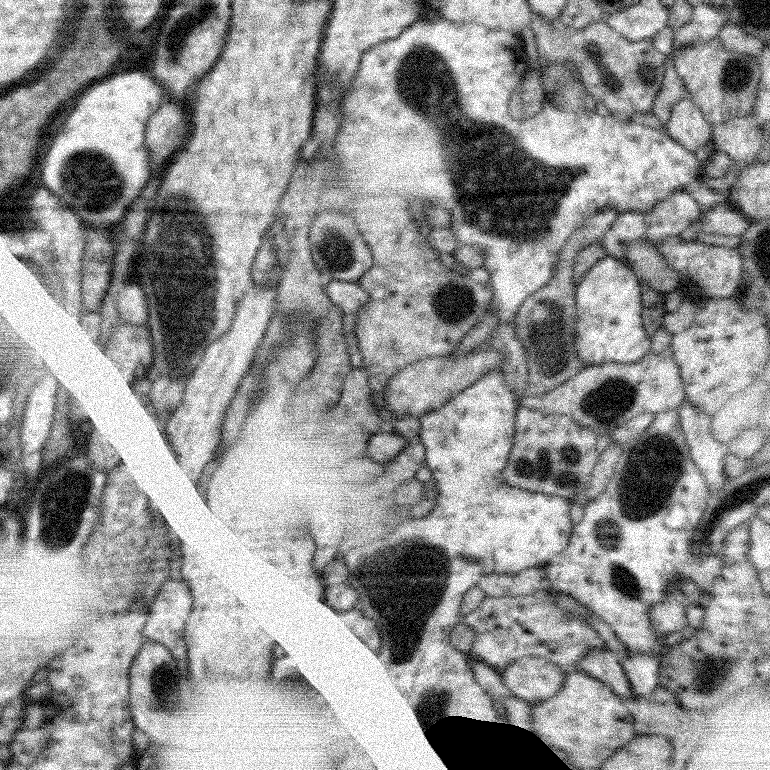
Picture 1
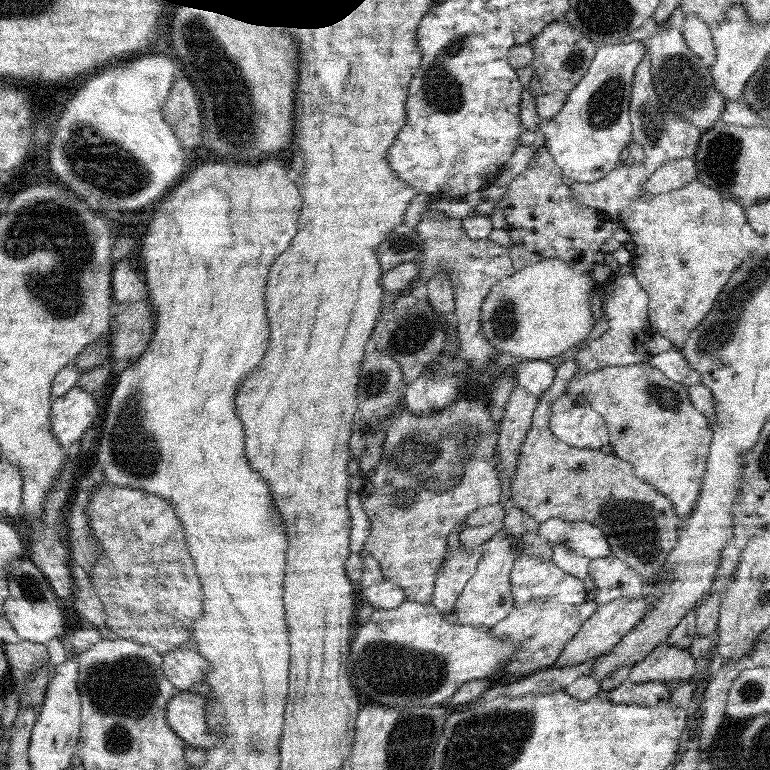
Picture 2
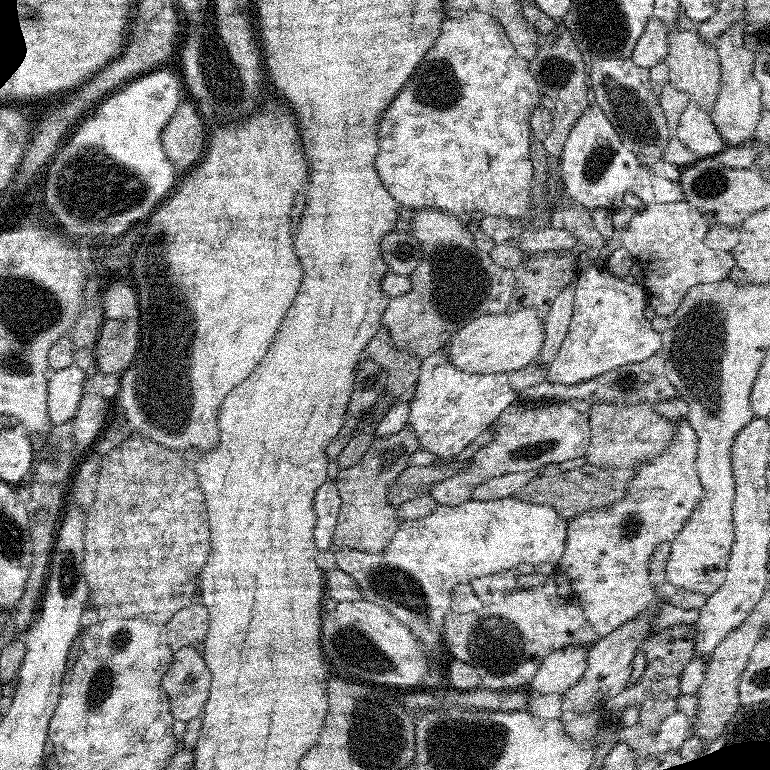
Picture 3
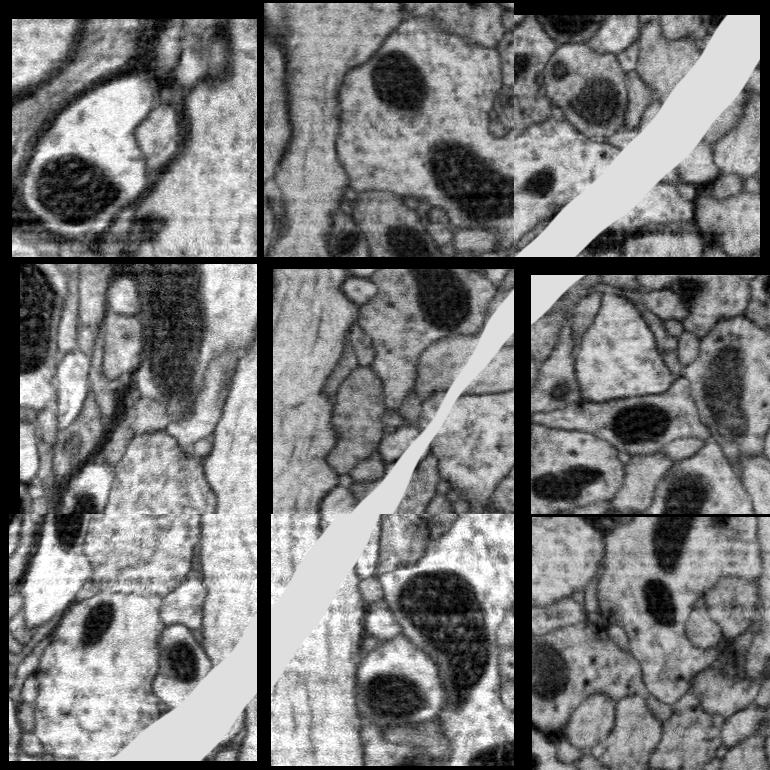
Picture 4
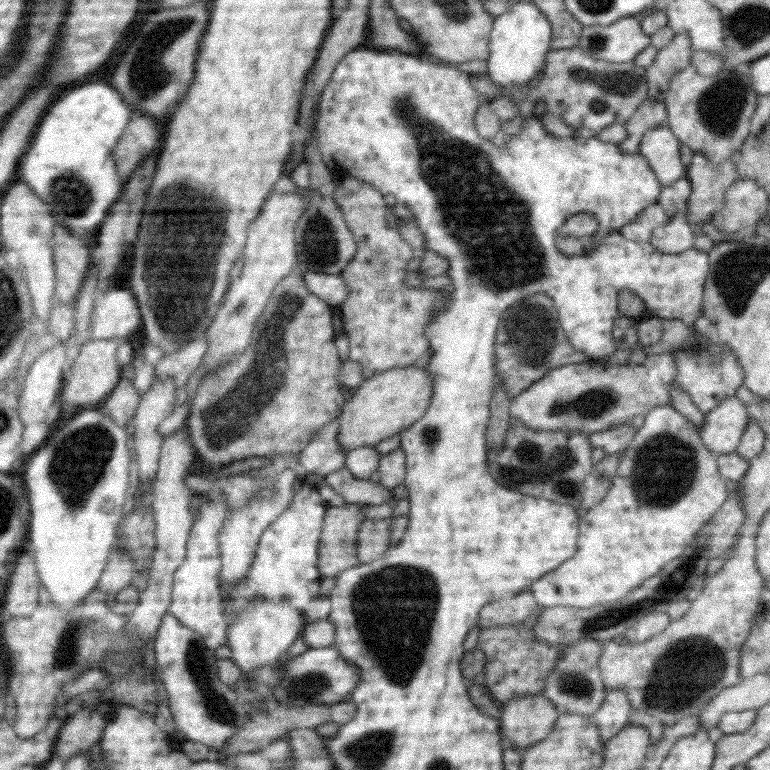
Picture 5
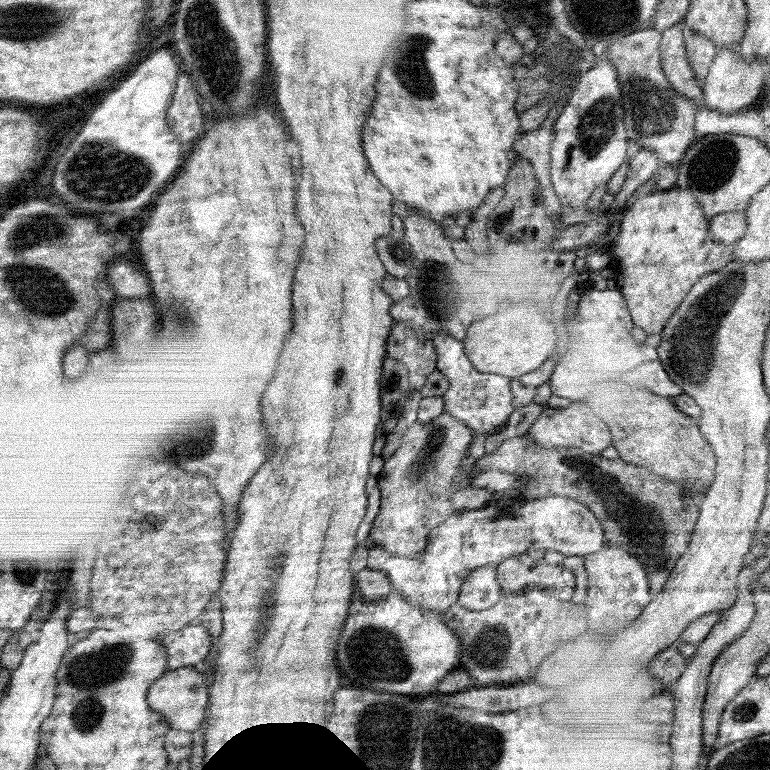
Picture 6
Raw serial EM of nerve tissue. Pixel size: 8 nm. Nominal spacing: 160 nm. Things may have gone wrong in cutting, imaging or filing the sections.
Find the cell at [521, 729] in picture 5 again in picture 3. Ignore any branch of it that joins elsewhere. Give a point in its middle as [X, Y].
[560, 672]

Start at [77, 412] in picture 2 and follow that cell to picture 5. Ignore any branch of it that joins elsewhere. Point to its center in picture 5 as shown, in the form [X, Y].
[44, 383]

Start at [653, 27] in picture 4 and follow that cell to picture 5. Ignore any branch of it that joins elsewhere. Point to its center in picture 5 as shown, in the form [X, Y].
[714, 114]

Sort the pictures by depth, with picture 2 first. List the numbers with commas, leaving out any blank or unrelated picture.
2, 6, 3, 4, 1, 5

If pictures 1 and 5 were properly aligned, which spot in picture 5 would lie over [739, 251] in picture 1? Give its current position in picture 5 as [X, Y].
[704, 263]

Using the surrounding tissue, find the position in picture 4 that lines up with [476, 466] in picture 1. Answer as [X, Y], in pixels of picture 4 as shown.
[477, 484]

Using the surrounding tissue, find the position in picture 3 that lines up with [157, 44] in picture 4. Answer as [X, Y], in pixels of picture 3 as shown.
[171, 49]

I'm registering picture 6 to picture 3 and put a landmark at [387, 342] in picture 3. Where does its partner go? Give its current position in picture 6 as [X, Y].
[392, 344]

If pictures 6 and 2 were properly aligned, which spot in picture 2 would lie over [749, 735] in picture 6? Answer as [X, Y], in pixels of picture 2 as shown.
[760, 714]

